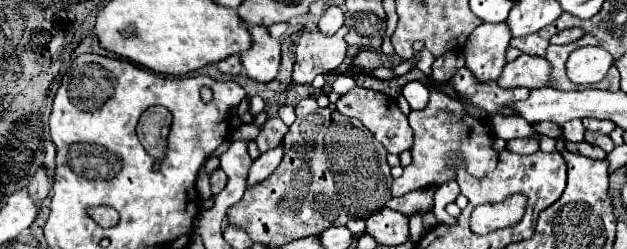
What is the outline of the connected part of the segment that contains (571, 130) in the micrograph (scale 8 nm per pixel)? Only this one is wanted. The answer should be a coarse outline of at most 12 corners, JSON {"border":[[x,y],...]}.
{"border":[[572,119],[563,126],[563,135],[572,143],[584,141],[580,119]]}

